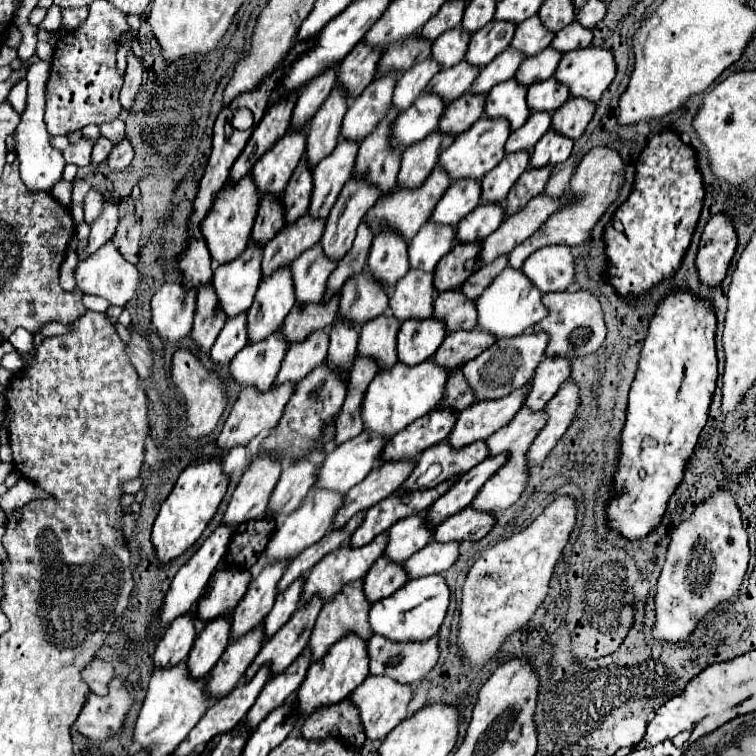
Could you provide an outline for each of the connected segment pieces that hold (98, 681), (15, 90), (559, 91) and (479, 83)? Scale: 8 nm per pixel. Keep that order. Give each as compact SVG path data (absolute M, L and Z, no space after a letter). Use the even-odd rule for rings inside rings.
M93 658L83 668L83 680L95 694L107 694L107 682L113 678L113 666L99 658Z
M25 78L19 80L13 88L11 88L11 94L9 94L9 102L13 102L11 106L21 114L23 108L25 108L25 96L27 96L27 82Z
M549 78L545 82L537 82L527 92L527 104L531 112L549 112L553 114L559 106L565 104L569 98L567 86L561 86L555 82L555 78Z
M507 48L491 64L481 68L479 76L475 78L475 82L471 86L471 92L473 94L487 94L495 84L501 84L501 82L513 78L521 62L523 62L523 54L513 48Z

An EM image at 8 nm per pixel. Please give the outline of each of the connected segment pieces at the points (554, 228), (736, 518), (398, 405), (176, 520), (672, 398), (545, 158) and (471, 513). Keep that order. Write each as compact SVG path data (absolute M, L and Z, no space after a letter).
M609 148L589 150L573 172L573 178L569 182L567 204L563 208L559 208L557 214L553 214L551 220L547 220L527 242L521 242L519 246L513 248L513 252L509 254L509 266L521 268L525 258L543 246L553 246L553 244L577 246L577 244L581 244L589 236L589 232L597 224L597 220L605 214L609 204L619 196L619 188L623 184L623 174L625 174L625 166L623 166L621 156L615 150L609 150Z
M727 490L707 498L689 520L681 522L671 536L667 560L663 564L655 594L653 638L669 644L687 642L699 622L717 606L737 596L749 564L747 532L741 524L741 512Z
M433 360L421 362L419 366L403 366L397 362L391 370L377 374L367 388L361 406L365 430L375 432L383 438L391 438L393 434L401 432L405 426L425 416L439 404L439 400L443 398L443 386L447 382L447 376L449 372L437 366Z
M199 460L181 472L175 488L161 504L161 510L151 532L151 542L159 566L167 566L167 562L173 562L173 558L185 554L199 540L205 526L217 512L217 506L225 496L227 484L229 478L225 478L219 460Z
M685 290L669 292L661 300L657 314L649 322L637 376L629 390L629 404L625 412L625 426L619 436L619 460L613 474L613 496L607 500L607 526L625 540L643 540L663 520L669 498L683 480L687 460L691 458L699 432L703 430L711 396L717 384L717 356L715 356L715 312L705 302Z
M547 130L547 134L535 144L529 166L531 168L543 168L543 166L555 166L569 158L573 148L573 140L563 138L561 134L555 134L553 130Z
M467 506L461 512L447 518L445 522L441 522L433 530L433 540L435 542L477 542L491 530L493 524L495 524L495 518L491 514L485 514Z

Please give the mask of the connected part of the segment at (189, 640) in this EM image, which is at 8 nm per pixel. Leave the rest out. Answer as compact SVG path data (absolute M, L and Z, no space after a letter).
M187 612L185 616L173 620L169 628L165 630L163 638L157 644L157 650L153 654L153 666L155 670L161 668L173 668L179 662L183 662L197 638L197 624L195 614Z

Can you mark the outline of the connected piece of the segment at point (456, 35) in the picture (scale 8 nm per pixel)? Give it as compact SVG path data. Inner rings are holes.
M459 26L453 30L443 32L435 42L433 42L433 50L431 50L431 58L435 62L439 62L441 68L451 68L455 64L459 64L467 52L467 44L469 44L469 34L463 32Z

